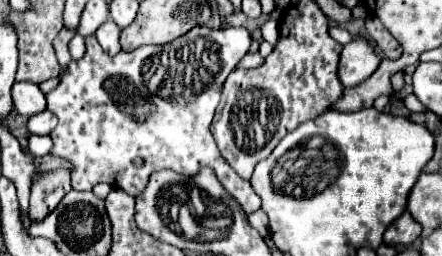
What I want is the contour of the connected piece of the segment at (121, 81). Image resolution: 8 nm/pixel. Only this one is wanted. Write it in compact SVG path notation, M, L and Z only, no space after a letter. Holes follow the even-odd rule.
M199 25L171 43L143 45L141 49L135 51L121 51L115 57L107 55L95 37L87 37L85 45L87 45L85 57L79 61L71 61L61 75L59 87L47 93L47 109L59 117L59 125L55 127L55 137L51 135L53 139L51 155L67 159L73 165L71 183L75 191L91 191L93 185L107 183L137 197L147 187L149 175L153 171L173 169L185 177L195 177L199 169L211 167L219 183L243 207L247 215L259 209L261 201L253 193L251 183L239 177L231 169L231 165L221 157L213 133L209 129L227 75L249 51L251 35L247 29L209 31L209 27ZM181 41L193 41L193 45L185 49Z

